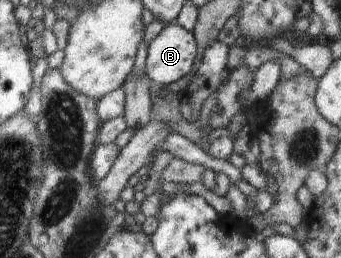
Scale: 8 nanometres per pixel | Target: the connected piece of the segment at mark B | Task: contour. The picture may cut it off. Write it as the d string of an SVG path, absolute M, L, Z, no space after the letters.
M171 23L165 25L149 44L145 75L155 86L167 88L193 68L196 58L196 38L193 32Z

